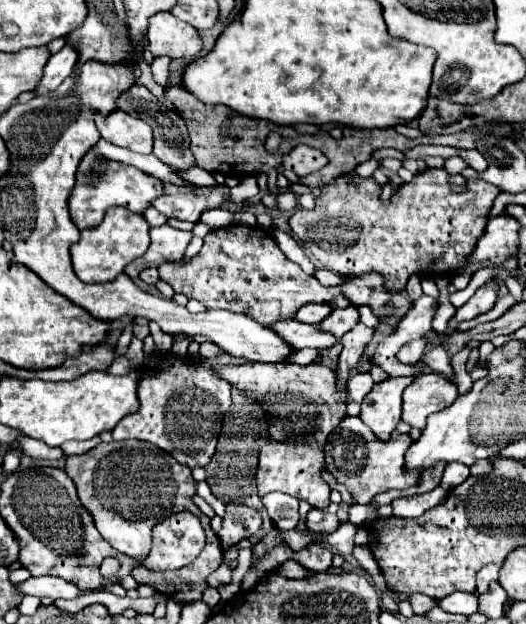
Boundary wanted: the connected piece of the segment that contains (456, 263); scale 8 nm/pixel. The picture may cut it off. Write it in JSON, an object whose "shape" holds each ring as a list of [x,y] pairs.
{"shape":[[[428,168],[416,174],[412,182],[402,184],[400,190],[396,190],[392,200],[386,204],[380,200],[380,184],[376,184],[372,176],[352,182],[350,174],[340,174],[326,186],[322,186],[322,194],[316,198],[316,206],[312,210],[294,212],[294,216],[290,218],[290,228],[302,242],[306,252],[316,260],[318,268],[328,268],[342,276],[376,272],[384,278],[388,290],[400,292],[412,274],[436,278],[464,268],[468,256],[472,256],[476,248],[478,238],[486,230],[488,212],[496,196],[498,188],[478,178],[468,180],[468,190],[464,194],[454,194],[448,184],[448,172],[444,168]]]}

